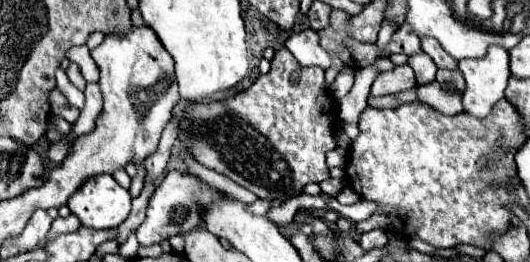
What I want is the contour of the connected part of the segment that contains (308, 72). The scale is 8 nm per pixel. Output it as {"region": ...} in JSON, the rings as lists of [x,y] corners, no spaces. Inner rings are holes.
{"region":[[[281,48],[271,60],[271,70],[261,74],[245,92],[221,102],[201,102],[197,106],[189,104],[183,120],[179,122],[179,140],[203,166],[231,178],[259,198],[285,202],[291,198],[291,190],[303,190],[301,186],[307,186],[309,182],[323,182],[329,178],[325,154],[337,146],[333,140],[333,126],[339,108],[331,94],[323,88],[323,74],[325,72],[321,68],[299,66],[295,56],[287,48]],[[295,70],[301,70],[299,82],[291,80]]]}

